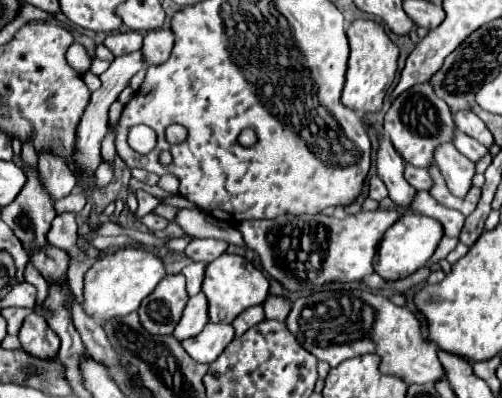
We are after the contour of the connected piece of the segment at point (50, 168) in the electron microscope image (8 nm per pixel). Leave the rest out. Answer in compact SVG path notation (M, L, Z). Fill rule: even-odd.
M43 148L39 154L39 174L41 174L41 180L45 182L49 194L59 200L63 196L67 196L75 184L77 184L77 178L69 166L69 162L57 154L53 154L51 150Z

